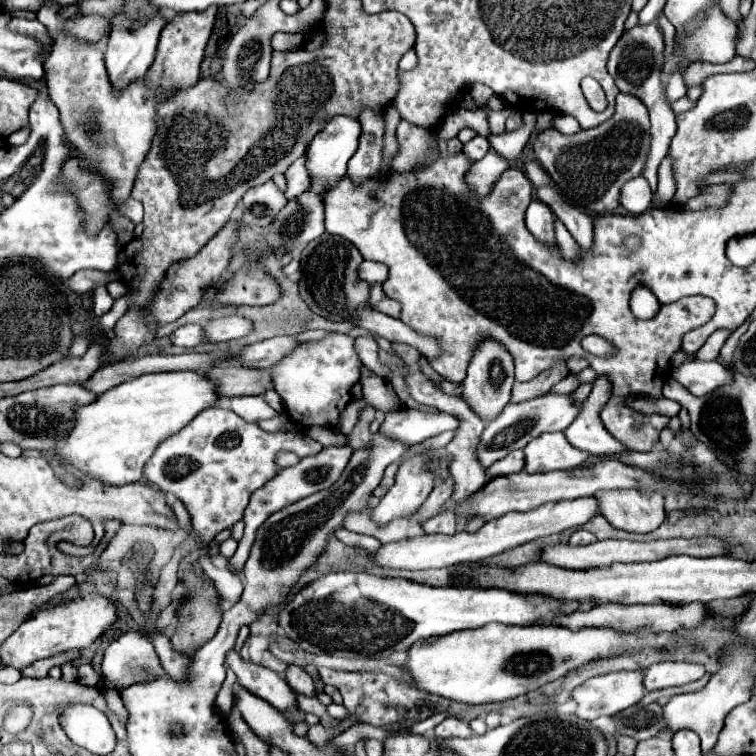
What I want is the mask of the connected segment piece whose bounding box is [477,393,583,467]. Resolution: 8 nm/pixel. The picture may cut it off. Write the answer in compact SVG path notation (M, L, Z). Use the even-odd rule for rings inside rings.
M545 393L541 397L529 399L525 403L509 403L499 419L489 423L481 435L481 443L477 447L477 457L483 467L489 467L491 463L503 459L507 453L513 449L523 449L531 439L539 437L541 433L551 433L551 431L565 431L573 419L581 413L583 403L575 401L573 395L563 395L563 393Z

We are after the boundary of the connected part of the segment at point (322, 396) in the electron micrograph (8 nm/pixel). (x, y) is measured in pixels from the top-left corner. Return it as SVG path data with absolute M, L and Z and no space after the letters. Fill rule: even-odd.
M329 333L319 341L299 343L291 353L287 353L271 369L275 391L285 403L287 417L305 427L335 427L341 401L351 401L349 387L357 383L361 375L361 359L355 349L355 339L341 333Z

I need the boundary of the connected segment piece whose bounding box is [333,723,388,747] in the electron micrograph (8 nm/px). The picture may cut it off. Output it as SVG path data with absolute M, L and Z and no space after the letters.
M355 723L340 735L334 737L333 741L337 746L341 747L355 744L358 740L364 737L379 739L379 741L384 742L387 735L388 731L382 728L374 727L369 724Z

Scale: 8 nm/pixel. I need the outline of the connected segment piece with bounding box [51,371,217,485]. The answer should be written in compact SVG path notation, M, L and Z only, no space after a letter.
M195 371L141 375L105 391L93 403L77 407L73 427L61 437L67 445L57 441L51 455L105 485L135 483L141 479L143 465L157 445L183 429L197 413L215 405L215 401L215 385Z

